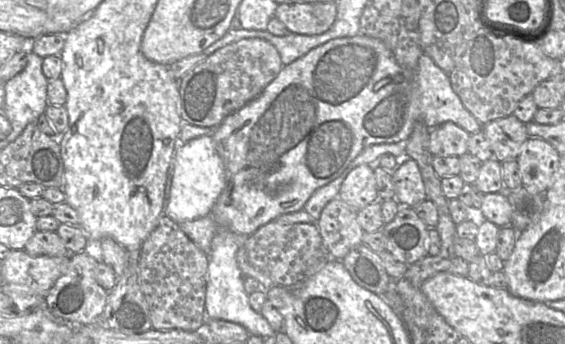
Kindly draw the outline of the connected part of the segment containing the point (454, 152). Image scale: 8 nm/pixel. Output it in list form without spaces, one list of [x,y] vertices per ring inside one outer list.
[[[453,122],[430,129],[428,148],[433,156],[460,157],[468,153],[470,134]]]

